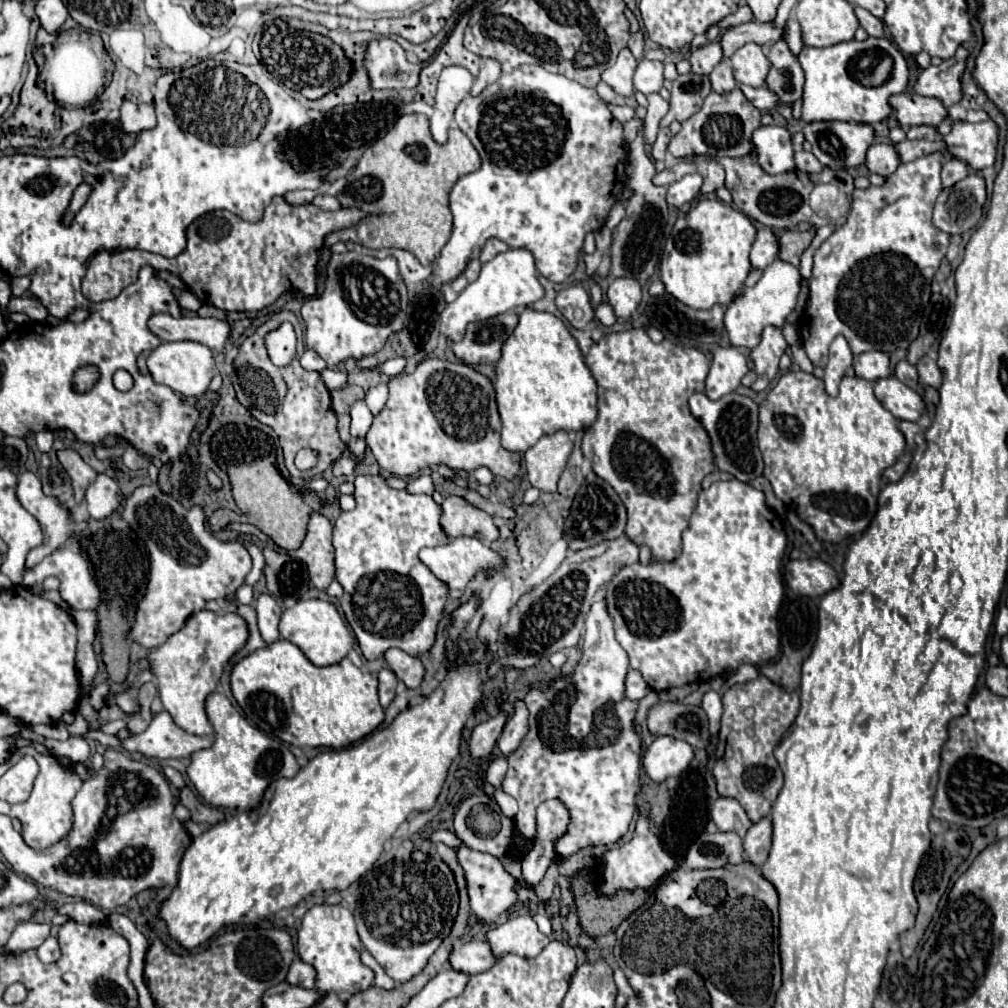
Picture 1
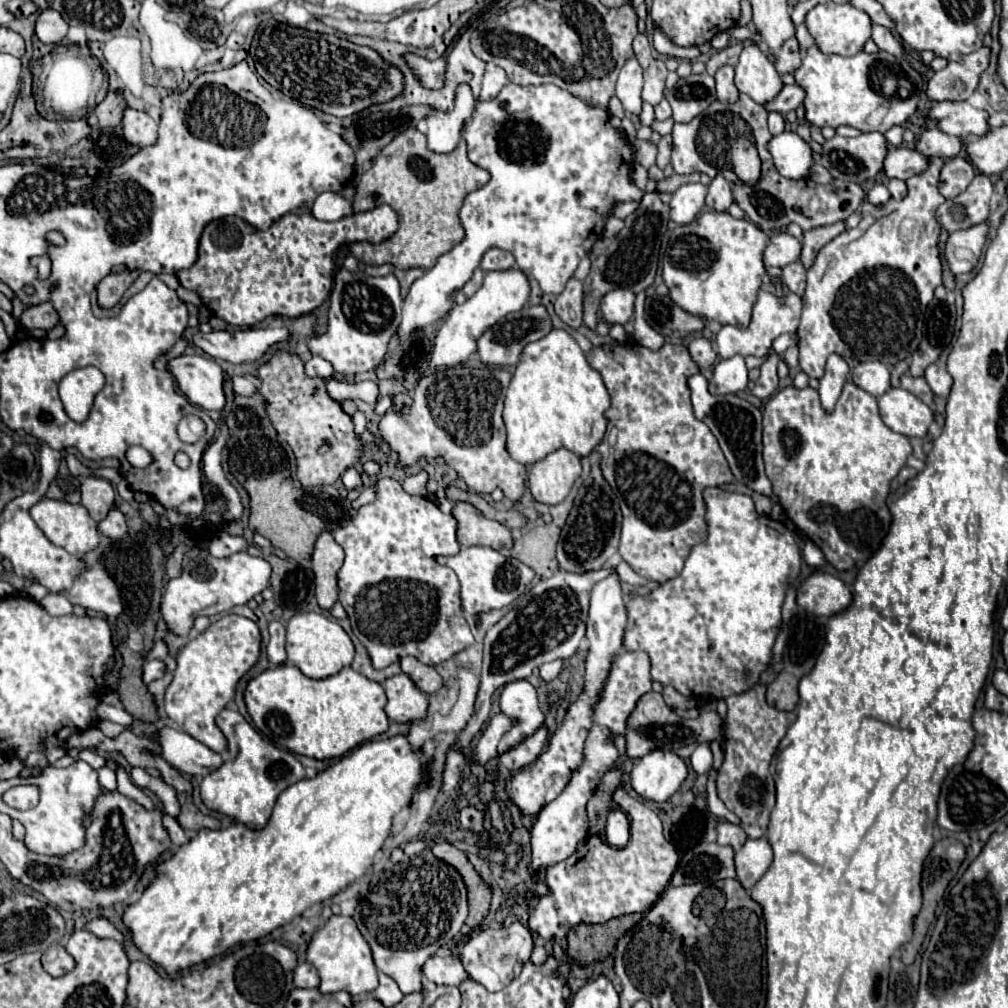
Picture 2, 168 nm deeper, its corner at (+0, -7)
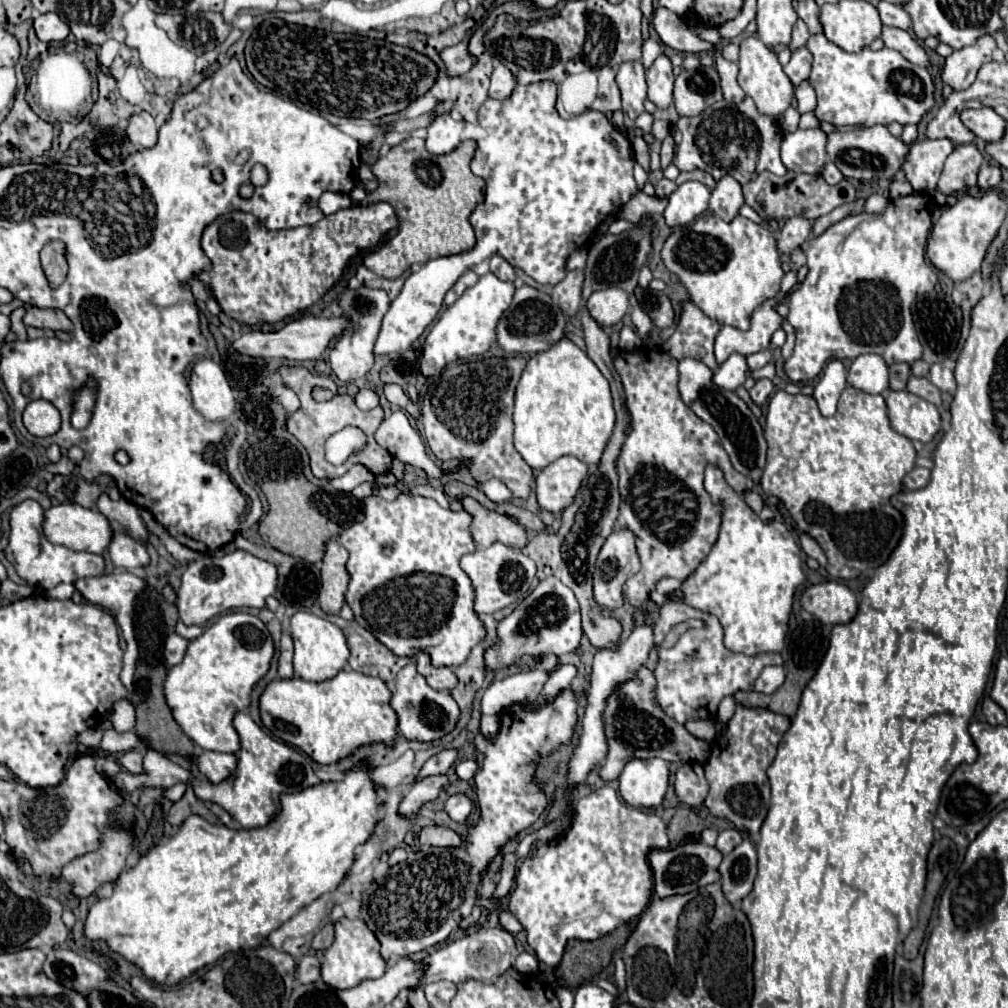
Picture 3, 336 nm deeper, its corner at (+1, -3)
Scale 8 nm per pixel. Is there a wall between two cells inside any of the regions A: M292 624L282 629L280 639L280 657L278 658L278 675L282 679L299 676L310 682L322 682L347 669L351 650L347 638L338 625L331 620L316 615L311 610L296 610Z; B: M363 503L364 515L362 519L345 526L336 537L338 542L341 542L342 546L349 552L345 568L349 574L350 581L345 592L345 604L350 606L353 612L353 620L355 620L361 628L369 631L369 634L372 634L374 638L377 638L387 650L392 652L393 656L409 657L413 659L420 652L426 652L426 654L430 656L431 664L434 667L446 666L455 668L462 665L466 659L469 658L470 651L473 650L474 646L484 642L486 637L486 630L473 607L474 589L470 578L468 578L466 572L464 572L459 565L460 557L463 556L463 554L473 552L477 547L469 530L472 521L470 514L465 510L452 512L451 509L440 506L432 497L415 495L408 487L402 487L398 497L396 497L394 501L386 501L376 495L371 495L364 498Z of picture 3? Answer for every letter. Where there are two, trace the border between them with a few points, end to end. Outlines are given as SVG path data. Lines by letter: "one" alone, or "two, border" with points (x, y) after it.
A: two, border (287, 629), (292, 641), (292, 668), (295, 674)
B: one

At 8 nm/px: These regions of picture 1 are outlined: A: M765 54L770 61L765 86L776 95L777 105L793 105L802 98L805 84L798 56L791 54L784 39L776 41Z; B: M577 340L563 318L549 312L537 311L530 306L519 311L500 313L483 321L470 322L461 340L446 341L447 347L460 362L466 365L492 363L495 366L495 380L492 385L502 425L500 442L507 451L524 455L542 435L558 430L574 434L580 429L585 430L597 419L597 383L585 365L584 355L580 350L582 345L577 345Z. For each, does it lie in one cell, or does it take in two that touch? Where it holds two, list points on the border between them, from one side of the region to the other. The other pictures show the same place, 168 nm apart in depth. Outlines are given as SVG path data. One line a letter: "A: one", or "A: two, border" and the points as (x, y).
A: one
B: two, border (518, 311), (517, 322), (499, 347), (499, 357), (494, 364)

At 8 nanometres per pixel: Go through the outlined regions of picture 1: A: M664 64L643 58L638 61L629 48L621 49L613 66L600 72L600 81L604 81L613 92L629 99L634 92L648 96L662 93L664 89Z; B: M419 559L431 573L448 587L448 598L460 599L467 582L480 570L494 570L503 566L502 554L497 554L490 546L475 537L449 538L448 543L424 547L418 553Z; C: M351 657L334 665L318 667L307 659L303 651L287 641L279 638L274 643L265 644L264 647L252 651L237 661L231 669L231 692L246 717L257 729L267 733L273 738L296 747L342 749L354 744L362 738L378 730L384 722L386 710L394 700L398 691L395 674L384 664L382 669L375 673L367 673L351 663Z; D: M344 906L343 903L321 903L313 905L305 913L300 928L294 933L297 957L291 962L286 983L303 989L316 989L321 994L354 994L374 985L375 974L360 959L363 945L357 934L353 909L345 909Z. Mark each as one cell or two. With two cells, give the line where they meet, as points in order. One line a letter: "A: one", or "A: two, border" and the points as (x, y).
A: two, border (639, 61), (631, 79), (634, 91)
B: one
C: two, border (375, 673), (377, 696), (383, 710)
D: two, border (297, 957), (307, 962), (314, 969), (315, 988)

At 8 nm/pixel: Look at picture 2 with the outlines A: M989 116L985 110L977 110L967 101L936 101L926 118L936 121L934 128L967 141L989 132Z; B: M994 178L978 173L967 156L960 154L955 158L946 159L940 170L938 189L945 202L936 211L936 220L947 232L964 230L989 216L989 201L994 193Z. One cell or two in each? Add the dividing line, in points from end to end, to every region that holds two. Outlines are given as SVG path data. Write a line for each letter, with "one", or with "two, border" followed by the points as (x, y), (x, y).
A: one
B: two, border (977, 172), (963, 191), (955, 197), (945, 199)

